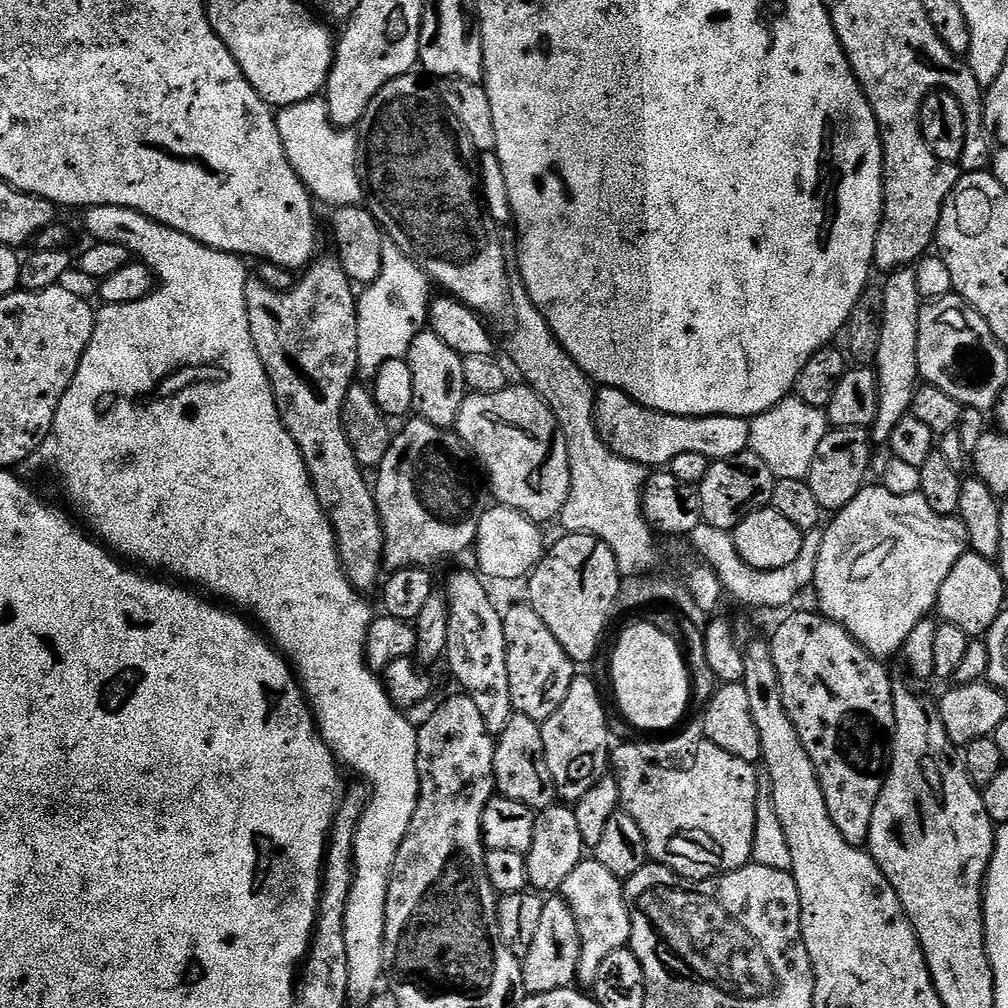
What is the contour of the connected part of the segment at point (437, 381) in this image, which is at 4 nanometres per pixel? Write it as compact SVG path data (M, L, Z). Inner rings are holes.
M425 330L416 335L414 342L410 342L406 359L410 366L412 381L414 381L414 398L416 399L414 408L419 419L439 428L451 429L455 425L458 410L466 395L462 378L464 357L450 350L450 346L446 346L446 342L438 338L438 334Z

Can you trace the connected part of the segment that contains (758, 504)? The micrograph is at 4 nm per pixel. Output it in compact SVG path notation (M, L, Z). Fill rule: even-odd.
M751 450L734 454L734 458L711 461L706 470L706 478L702 478L698 485L703 523L724 534L731 533L738 522L742 522L742 518L771 505L777 479L770 466L766 466L766 462L762 462L762 458L758 458L758 454Z

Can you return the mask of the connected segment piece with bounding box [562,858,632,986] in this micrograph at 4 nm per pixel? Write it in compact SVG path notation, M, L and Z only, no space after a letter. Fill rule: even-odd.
M585 858L578 866L574 866L574 874L566 878L562 895L578 922L578 934L582 946L578 980L581 985L591 986L598 978L598 966L602 966L602 961L609 954L614 954L614 950L629 947L632 938L624 886L617 876L610 874L610 870L602 866L602 862L598 862L595 858Z

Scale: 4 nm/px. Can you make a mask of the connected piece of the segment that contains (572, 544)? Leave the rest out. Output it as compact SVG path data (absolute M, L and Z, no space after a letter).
M564 534L556 545L545 551L540 564L527 577L527 603L532 605L538 618L546 622L546 630L558 638L558 646L566 650L572 663L588 664L600 648L604 627L614 616L618 590L622 579L618 562L606 546L593 536L586 534Z

